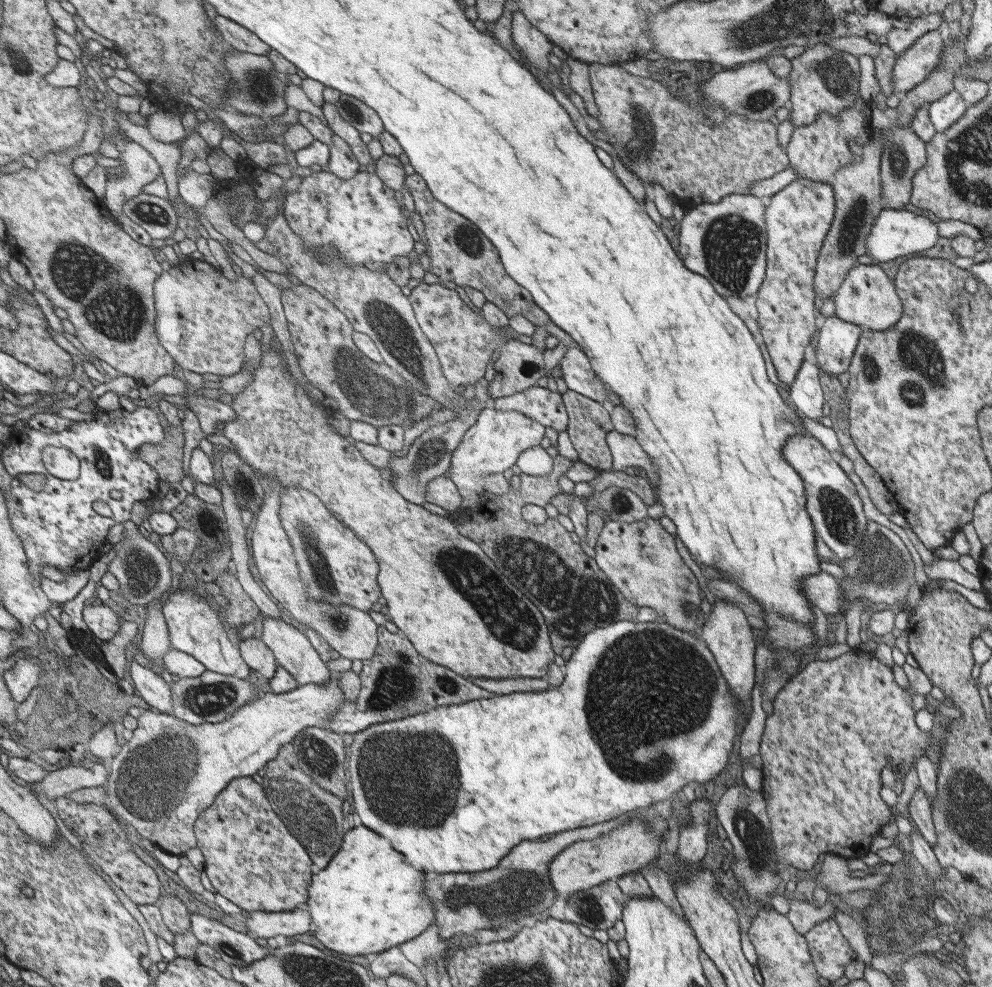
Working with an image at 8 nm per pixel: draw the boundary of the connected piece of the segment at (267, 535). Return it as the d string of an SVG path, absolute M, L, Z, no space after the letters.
M267 496L261 510L254 514L256 523L252 533L253 560L261 574L261 582L279 604L293 616L293 622L300 626L308 626L315 630L332 649L349 660L365 660L371 657L377 647L377 625L366 611L355 607L342 607L331 602L311 601L306 594L305 582L300 576L298 559L287 536L285 526L279 516L279 496Z

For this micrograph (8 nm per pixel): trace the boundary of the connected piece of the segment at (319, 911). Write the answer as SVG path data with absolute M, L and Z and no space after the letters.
M363 825L353 826L345 833L341 849L329 863L329 867L315 873L309 885L309 901L305 904L313 916L313 933L328 949L347 956L371 956L373 953L396 947L417 937L433 925L433 902L421 896L423 874L403 860L403 854L395 852L376 831Z

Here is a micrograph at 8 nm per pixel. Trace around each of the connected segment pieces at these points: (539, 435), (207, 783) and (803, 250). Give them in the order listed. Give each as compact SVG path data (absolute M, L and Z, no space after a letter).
M491 404L482 408L475 422L465 431L450 456L449 478L461 496L461 506L472 507L482 499L485 475L501 473L515 464L517 455L527 447L544 445L544 426L519 411L501 411Z
M333 677L329 683L305 686L298 685L295 689L290 692L285 692L284 694L265 693L259 696L256 701L239 708L235 714L223 722L203 723L200 725L190 724L190 722L177 718L177 716L173 716L170 713L159 712L153 708L144 711L141 710L140 715L136 718L137 727L132 731L132 736L130 736L128 742L126 741L122 746L119 746L119 750L106 762L108 766L113 766L113 781L109 780L108 784L105 784L107 794L109 794L105 806L128 826L132 832L131 836L137 836L137 834L139 834L143 839L149 840L155 847L159 847L168 853L181 857L189 848L198 847L198 839L196 838L197 819L199 819L201 813L213 805L217 795L219 795L221 791L224 791L225 787L227 787L233 779L253 776L253 774L257 774L261 768L265 768L269 760L275 760L275 758L277 758L281 746L295 741L297 734L301 732L308 733L308 731L314 727L329 726L331 717L337 714L338 710L347 702L347 698L343 695L342 689L341 682L339 682L337 677Z
M797 176L786 187L769 197L769 204L764 207L764 226L767 241L765 241L765 278L763 284L757 289L755 310L753 314L761 340L765 344L767 354L773 363L778 380L791 386L795 380L795 372L803 358L803 346L809 344L815 324L813 324L813 290L811 278L815 278L815 258L817 250L823 242L823 236L833 218L833 192L831 185L825 182L815 182Z

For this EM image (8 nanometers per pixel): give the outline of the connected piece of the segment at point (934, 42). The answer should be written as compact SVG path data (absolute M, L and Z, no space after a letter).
M935 29L929 30L915 39L913 44L901 54L895 55L895 63L891 67L890 79L892 92L906 92L920 85L928 77L929 72L933 71L933 67L937 63L941 63L941 47L945 42L946 40L943 40Z

